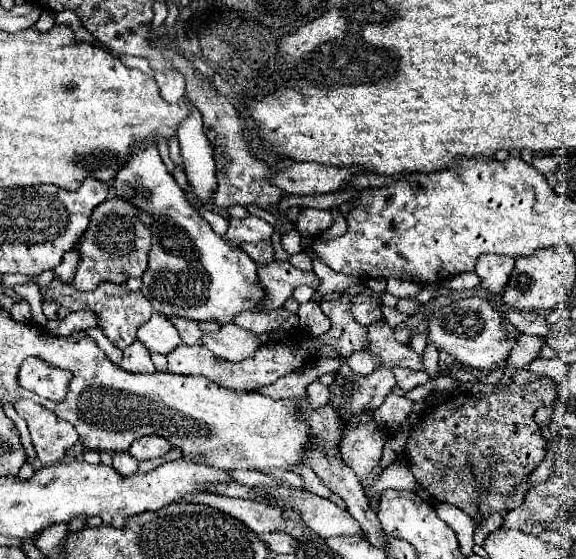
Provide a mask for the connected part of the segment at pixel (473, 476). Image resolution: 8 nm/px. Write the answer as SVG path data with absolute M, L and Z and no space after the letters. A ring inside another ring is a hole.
M538 378L534 382L528 382L528 384L508 384L504 386L500 392L494 392L494 394L488 394L488 396L480 396L480 398L474 398L474 396L458 394L450 396L448 400L444 400L440 406L436 406L432 412L426 412L424 418L420 420L420 424L416 428L410 430L410 440L406 444L406 454L408 458L412 456L412 474L416 476L416 480L430 492L430 496L434 496L438 502L448 502L448 504L454 504L458 508L462 508L468 516L478 516L478 488L480 486L494 486L498 492L502 494L510 494L512 490L512 484L518 484L518 480L524 478L524 474L530 474L542 460L544 460L544 454L546 454L546 442L542 438L542 429L536 422L534 422L534 412L536 412L540 407L552 407L557 400L556 386L552 382L552 378Z

